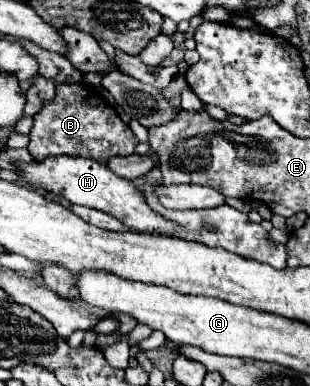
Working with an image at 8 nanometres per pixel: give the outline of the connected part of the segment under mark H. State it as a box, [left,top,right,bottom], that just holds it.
[18,156,176,234]

